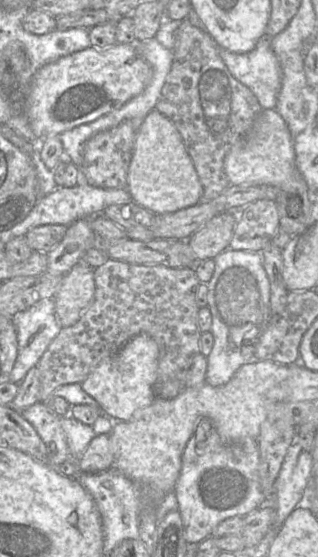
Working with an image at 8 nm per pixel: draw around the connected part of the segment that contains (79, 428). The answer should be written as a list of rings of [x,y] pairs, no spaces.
[[[102,414],[92,425],[83,424],[70,416],[60,417],[60,423],[66,433],[72,454],[80,457],[95,437],[109,434],[111,430],[107,429],[107,422],[109,418]]]

